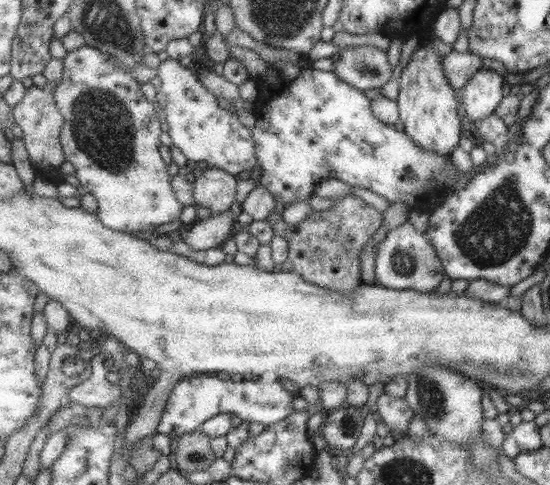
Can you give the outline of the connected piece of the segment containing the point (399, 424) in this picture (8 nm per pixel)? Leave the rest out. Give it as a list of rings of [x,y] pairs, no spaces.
[[[385,393],[378,395],[374,404],[375,410],[380,414],[381,422],[390,430],[394,440],[407,437],[406,430],[413,414],[407,407],[406,400],[394,398]]]

